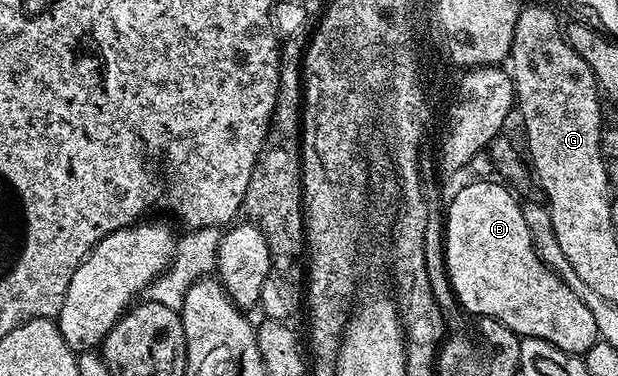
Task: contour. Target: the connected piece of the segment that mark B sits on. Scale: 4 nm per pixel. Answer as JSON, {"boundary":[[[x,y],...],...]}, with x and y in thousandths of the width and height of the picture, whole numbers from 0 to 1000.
{"boundary":[[[794,473],[759,484],[727,535],[725,551],[722,540],[718,588],[718,702],[725,707],[725,734],[746,819],[769,843],[803,848],[833,891],[890,907],[890,918],[916,939],[943,949],[968,907],[961,832],[955,832],[935,779],[929,779],[929,769],[922,769],[922,758],[916,758],[905,729],[871,684],[843,532],[835,532],[816,500],[820,495],[814,484]]]}

